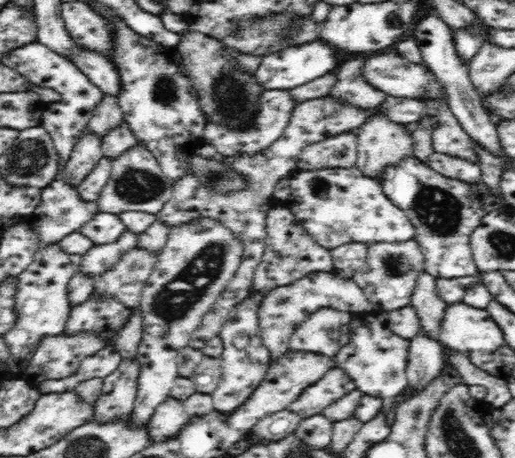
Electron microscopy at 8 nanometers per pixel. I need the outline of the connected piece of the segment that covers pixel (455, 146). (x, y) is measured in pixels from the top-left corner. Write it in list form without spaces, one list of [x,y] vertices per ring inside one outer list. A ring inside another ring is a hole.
[[[440,98],[436,100],[436,103],[438,103],[438,116],[434,120],[437,125],[431,134],[433,150],[454,157],[462,157],[479,165],[475,153],[476,142],[458,123],[456,116],[450,111],[447,100]]]

